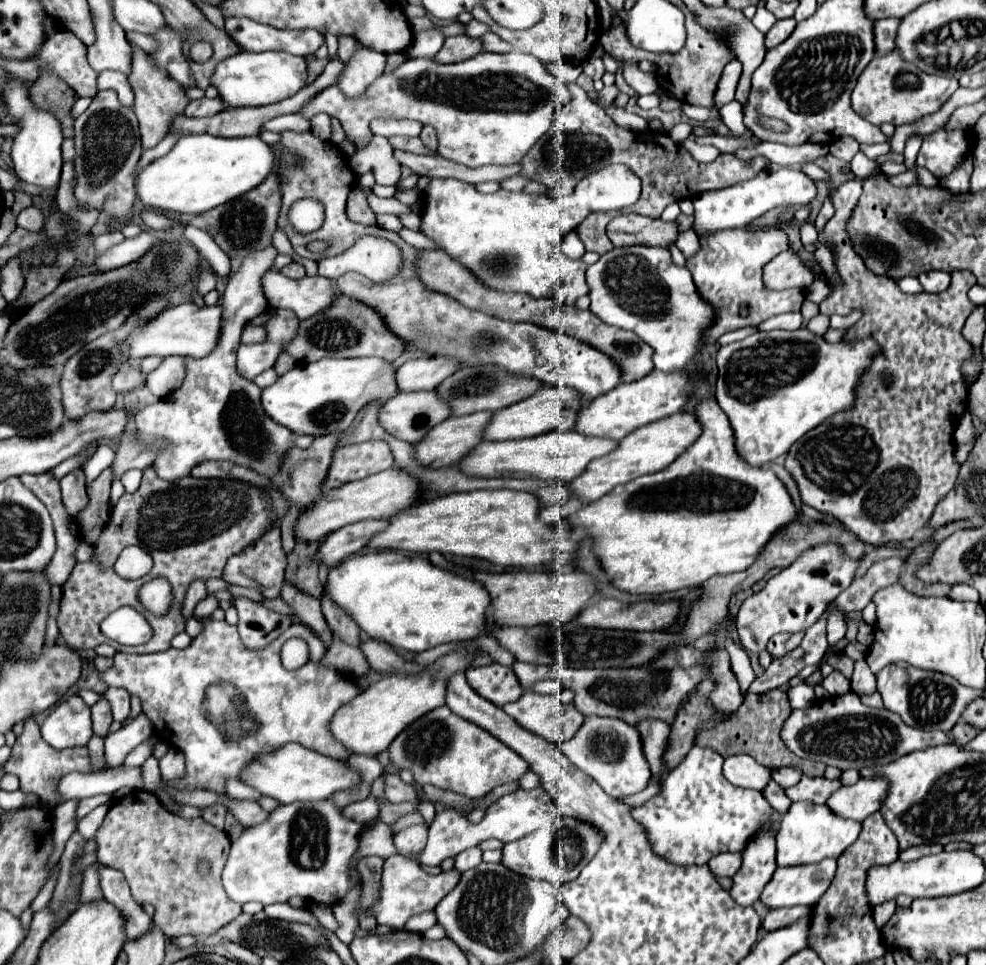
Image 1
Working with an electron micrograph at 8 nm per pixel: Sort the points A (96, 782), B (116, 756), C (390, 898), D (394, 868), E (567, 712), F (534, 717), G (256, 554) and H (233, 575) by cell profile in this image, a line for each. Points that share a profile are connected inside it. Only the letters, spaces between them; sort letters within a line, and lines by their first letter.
A
B
C D
E F
G H

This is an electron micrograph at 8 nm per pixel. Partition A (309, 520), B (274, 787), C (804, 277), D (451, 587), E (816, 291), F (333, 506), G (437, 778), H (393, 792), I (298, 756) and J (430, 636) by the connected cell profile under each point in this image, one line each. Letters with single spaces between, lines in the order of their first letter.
A F
B I
C
D J
E
G
H

